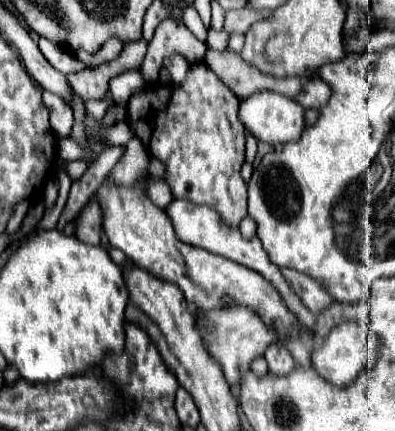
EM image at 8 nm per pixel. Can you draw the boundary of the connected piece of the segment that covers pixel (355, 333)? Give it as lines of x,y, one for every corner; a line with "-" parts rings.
356,321
352,323
340,323
336,325
330,335
324,339
322,347
314,347
310,361
314,371
326,379
328,383
336,385
336,387
344,387
350,385
350,381
354,381
354,377
358,377
358,373
362,373
362,369
366,369
370,365
370,359
374,355
374,349
378,347
378,341
374,341
372,333
366,333

